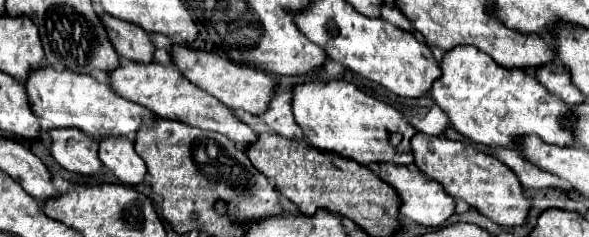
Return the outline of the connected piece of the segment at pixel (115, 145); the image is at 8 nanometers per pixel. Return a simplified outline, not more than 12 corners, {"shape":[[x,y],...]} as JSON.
{"shape":[[103,138],[99,160],[123,184],[147,172],[129,138]]}

